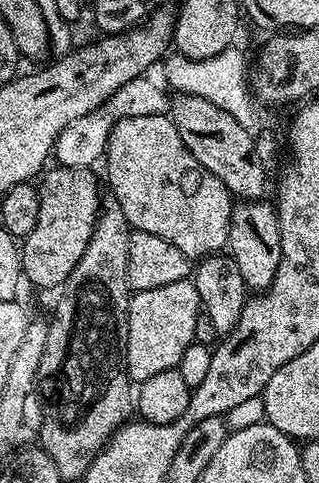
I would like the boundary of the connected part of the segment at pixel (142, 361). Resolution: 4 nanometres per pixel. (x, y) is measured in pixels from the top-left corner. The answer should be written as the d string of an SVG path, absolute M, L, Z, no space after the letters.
M192 278L159 285L159 289L136 292L129 300L127 313L127 361L129 378L140 385L155 377L155 373L172 371L179 365L183 353L195 340L195 321L203 314L199 289Z

